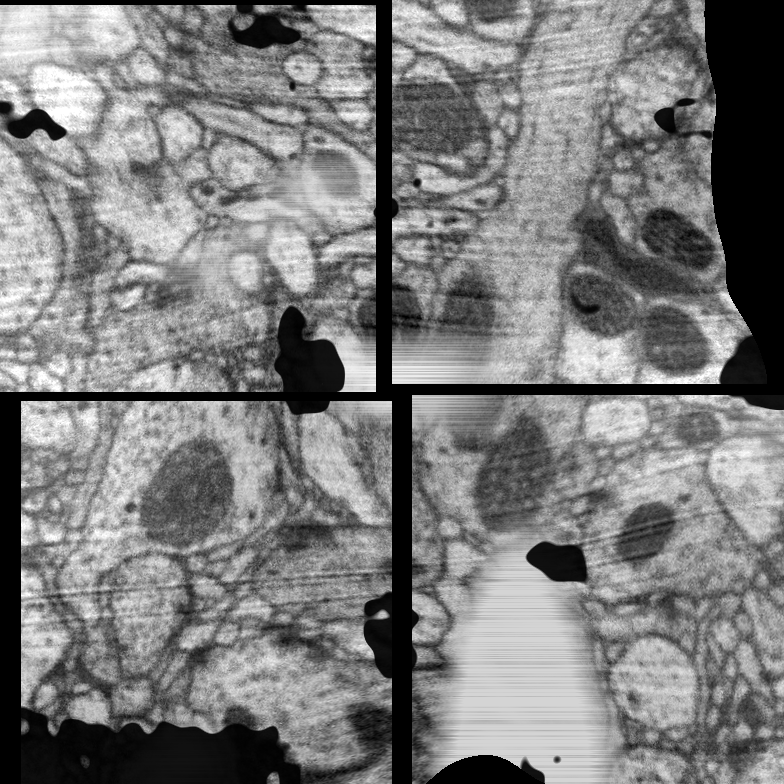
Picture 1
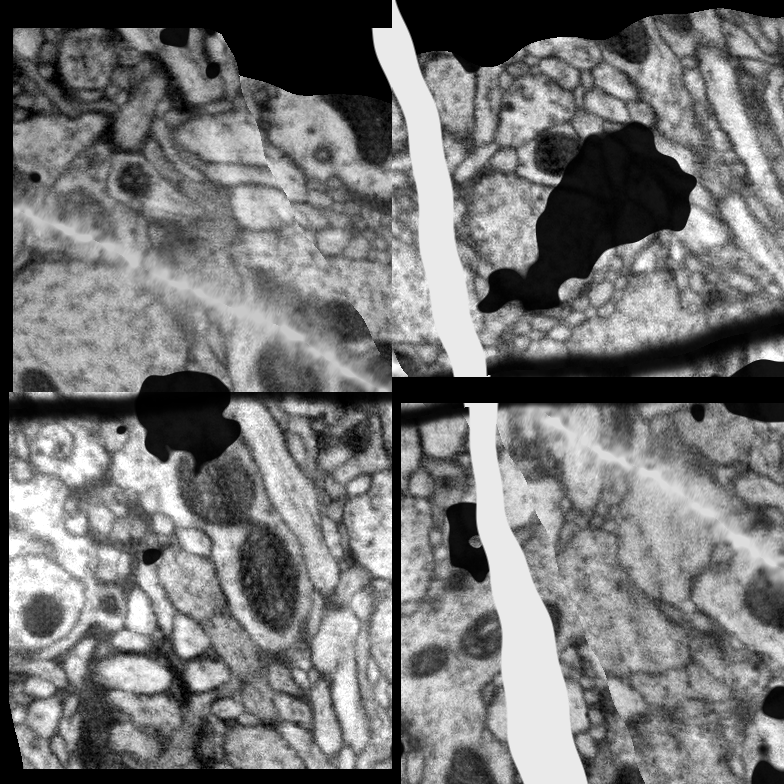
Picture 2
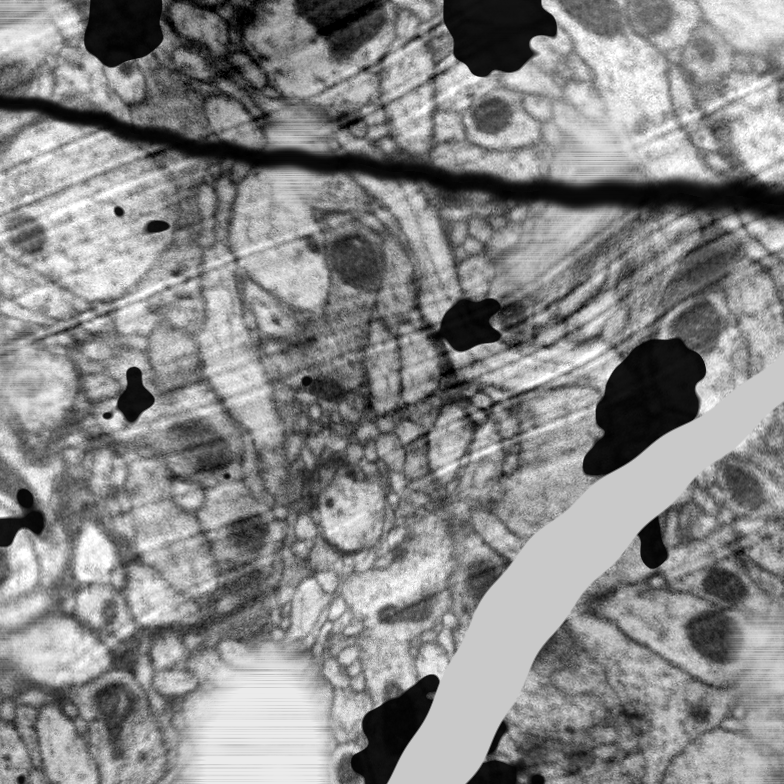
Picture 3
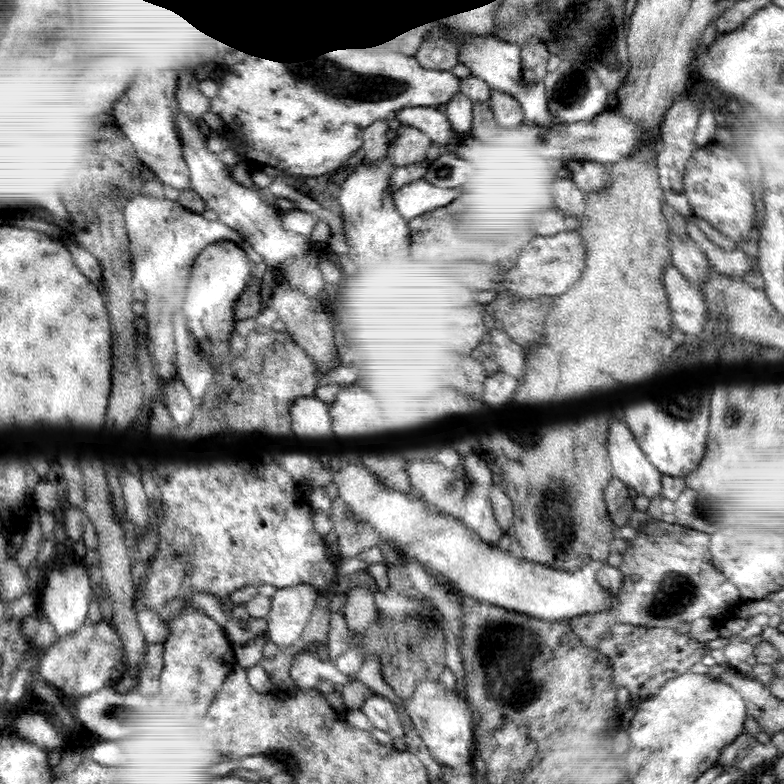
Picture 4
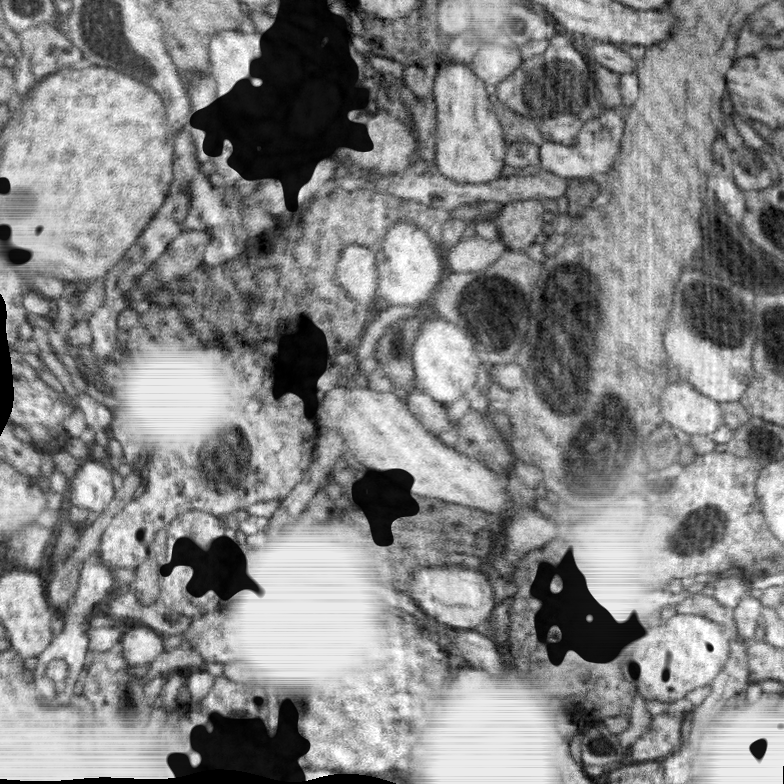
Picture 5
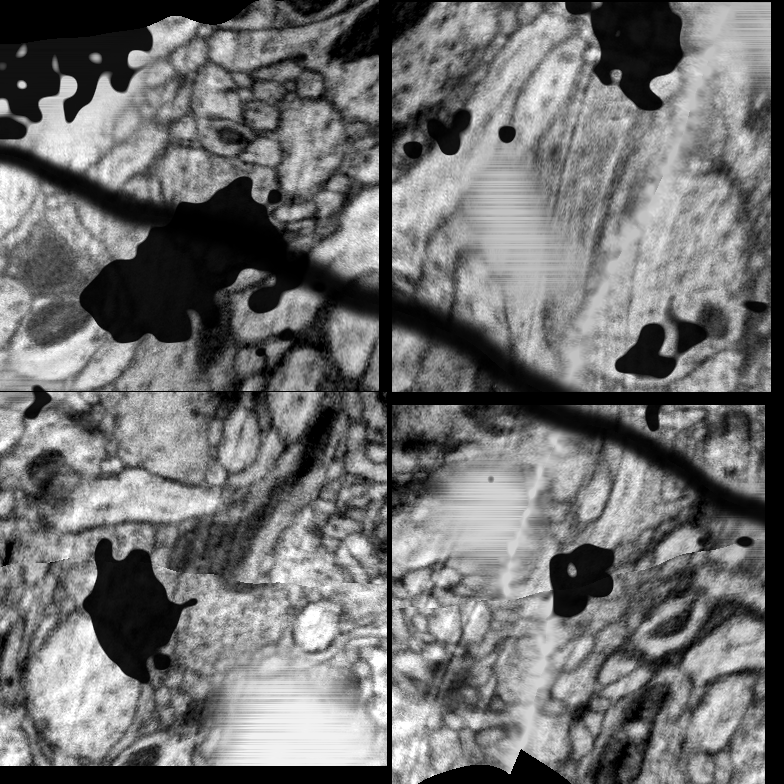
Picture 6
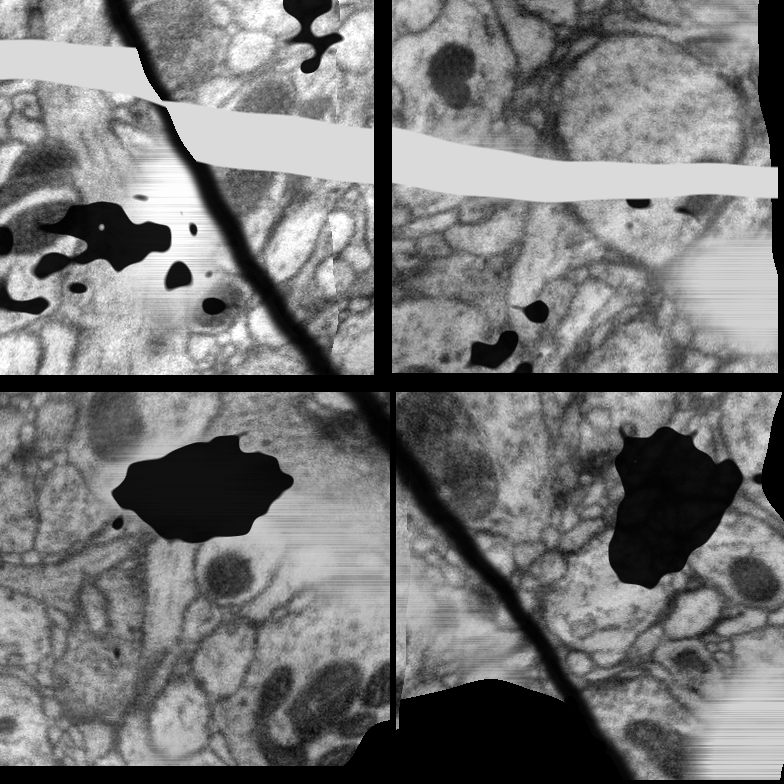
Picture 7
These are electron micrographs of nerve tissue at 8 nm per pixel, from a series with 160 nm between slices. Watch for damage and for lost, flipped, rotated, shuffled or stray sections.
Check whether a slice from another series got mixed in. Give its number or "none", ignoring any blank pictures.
none

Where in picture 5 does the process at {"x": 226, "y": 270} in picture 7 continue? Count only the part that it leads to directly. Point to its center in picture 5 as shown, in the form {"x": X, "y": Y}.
{"x": 474, "y": 255}

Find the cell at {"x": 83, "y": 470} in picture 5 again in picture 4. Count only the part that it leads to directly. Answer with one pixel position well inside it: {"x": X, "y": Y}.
{"x": 66, "y": 597}

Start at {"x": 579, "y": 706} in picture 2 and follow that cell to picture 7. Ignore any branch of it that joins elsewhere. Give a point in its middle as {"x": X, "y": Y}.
{"x": 236, "y": 559}

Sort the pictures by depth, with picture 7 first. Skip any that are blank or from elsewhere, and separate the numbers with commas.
7, 1, 5, 4, 6, 3, 2

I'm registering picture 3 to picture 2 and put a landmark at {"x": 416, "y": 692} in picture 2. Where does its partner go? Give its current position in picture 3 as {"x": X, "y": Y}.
{"x": 367, "y": 642}

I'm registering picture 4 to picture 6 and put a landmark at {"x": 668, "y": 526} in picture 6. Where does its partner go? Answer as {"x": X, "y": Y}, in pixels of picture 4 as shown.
{"x": 88, "y": 586}

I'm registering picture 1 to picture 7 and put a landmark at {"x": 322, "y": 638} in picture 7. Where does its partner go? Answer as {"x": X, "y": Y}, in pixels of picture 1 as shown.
{"x": 303, "y": 675}

